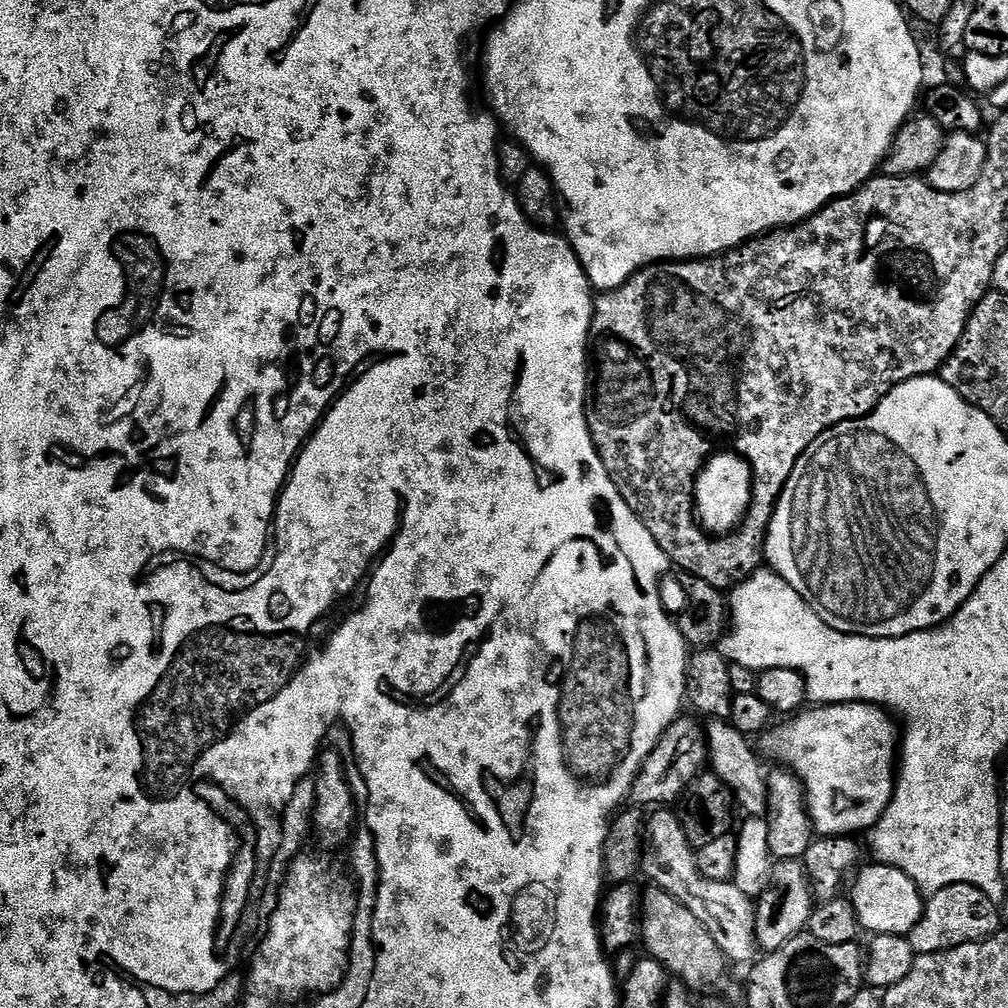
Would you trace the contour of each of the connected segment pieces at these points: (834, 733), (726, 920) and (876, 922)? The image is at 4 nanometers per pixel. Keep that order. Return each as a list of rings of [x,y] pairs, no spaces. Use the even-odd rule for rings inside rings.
[[[854,703],[854,704],[821,704],[819,706],[808,706],[808,707],[805,707],[803,710],[795,713],[795,715],[791,717],[791,720],[792,720],[792,724],[784,724],[781,726],[780,729],[777,730],[776,737],[774,737],[772,740],[772,748],[774,751],[776,751],[777,758],[781,760],[781,761],[780,760],[777,760],[777,761],[779,761],[781,765],[787,766],[790,769],[790,771],[793,772],[797,778],[799,778],[800,783],[803,784],[804,786],[804,798],[808,802],[808,817],[810,817],[812,820],[812,826],[814,829],[815,835],[820,838],[823,838],[825,836],[851,837],[853,834],[856,834],[852,832],[861,832],[861,834],[867,833],[869,830],[871,830],[873,826],[875,826],[878,823],[878,821],[880,821],[880,819],[882,818],[882,814],[886,810],[886,806],[892,800],[892,793],[896,791],[896,774],[898,771],[898,724],[897,724],[897,721],[893,719],[893,717],[889,715],[889,713],[885,711],[885,709],[877,705],[857,704],[857,703]]]
[[[664,806],[646,820],[646,827],[642,833],[644,838],[643,855],[640,857],[640,867],[643,875],[652,879],[655,887],[666,890],[706,930],[710,930],[710,938],[718,942],[718,946],[733,965],[755,961],[758,956],[756,943],[756,906],[753,897],[742,894],[734,882],[727,880],[711,880],[698,870],[696,849],[686,838],[686,830],[682,826],[679,815],[671,807]]]
[[[865,863],[855,873],[856,881],[855,876],[851,881],[853,884],[850,899],[854,906],[854,914],[858,914],[860,927],[865,933],[870,932],[873,937],[880,935],[907,937],[908,931],[920,921],[924,913],[925,897],[916,883],[902,870],[889,864],[871,863],[868,865]]]

